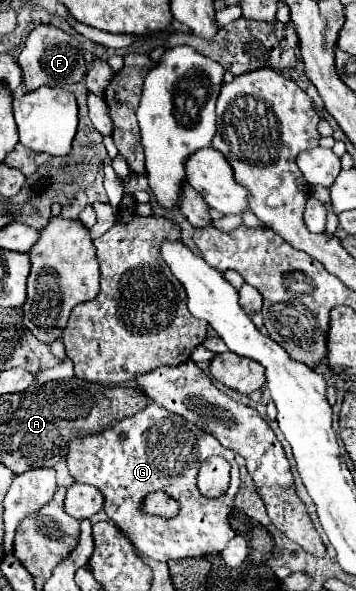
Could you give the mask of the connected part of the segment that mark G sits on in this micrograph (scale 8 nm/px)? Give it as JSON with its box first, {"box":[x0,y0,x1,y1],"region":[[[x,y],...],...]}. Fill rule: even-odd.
{"box":[66,403,240,561],"region":[[[148,403],[142,411],[126,417],[106,431],[70,441],[66,465],[76,481],[94,485],[98,491],[102,491],[104,511],[110,521],[118,525],[132,545],[150,559],[170,561],[220,553],[236,535],[228,523],[228,513],[234,507],[234,495],[240,485],[234,453],[222,447],[208,433],[202,433],[202,429],[196,425],[190,425],[190,421],[182,421],[182,417],[166,413],[166,409],[154,403]],[[122,433],[126,435],[124,441],[118,439]],[[212,455],[222,455],[230,461],[228,499],[206,499],[196,487],[200,463]],[[156,491],[164,491],[180,505],[178,515],[164,519],[142,511],[146,495]]]}

